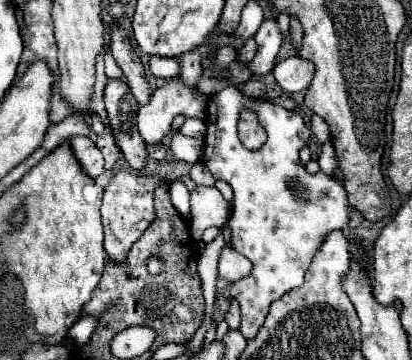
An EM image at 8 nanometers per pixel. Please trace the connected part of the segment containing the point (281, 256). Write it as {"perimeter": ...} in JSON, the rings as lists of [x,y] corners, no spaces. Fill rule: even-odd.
{"perimeter":[[[228,86],[208,98],[206,106],[206,138],[204,166],[216,180],[224,180],[234,190],[232,200],[232,248],[252,262],[252,272],[242,282],[230,284],[228,292],[240,302],[240,332],[254,338],[268,308],[288,290],[302,286],[304,272],[322,240],[332,230],[342,230],[348,222],[346,190],[338,180],[322,172],[308,174],[300,164],[300,148],[310,140],[300,114],[266,100],[254,100]],[[242,110],[258,114],[258,122],[268,134],[260,150],[246,150],[236,134]]]}

